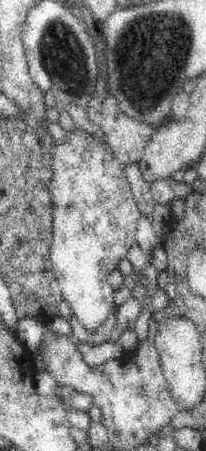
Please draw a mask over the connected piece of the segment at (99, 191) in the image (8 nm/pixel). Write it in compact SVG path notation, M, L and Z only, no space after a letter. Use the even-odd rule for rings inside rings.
M106 93L104 97L94 95L92 100L88 101L85 111L92 124L96 124L102 131L102 139L98 139L94 133L84 131L82 127L76 127L65 134L64 141L54 142L53 147L49 148L52 179L48 183L48 189L54 203L52 209L54 221L51 223L54 235L50 257L64 301L69 303L72 313L83 327L88 331L96 331L106 319L108 320L114 307L114 290L108 281L110 273L118 269L120 261L129 257L131 249L137 244L137 225L139 217L142 216L141 209L138 209L134 201L124 168L128 163L141 161L155 127L130 118L121 109L119 101L112 93Z

